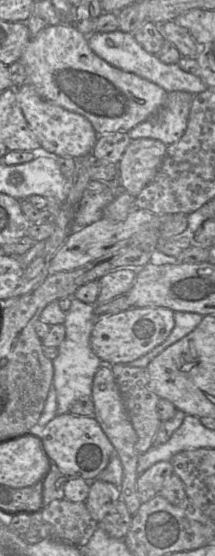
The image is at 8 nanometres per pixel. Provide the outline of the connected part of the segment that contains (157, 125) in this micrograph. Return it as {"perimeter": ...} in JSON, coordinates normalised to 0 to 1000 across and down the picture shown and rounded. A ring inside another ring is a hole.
{"perimeter":[[[795,164],[744,196],[591,239],[619,250],[712,248],[777,263],[856,243],[888,187],[907,171],[865,164]]]}

